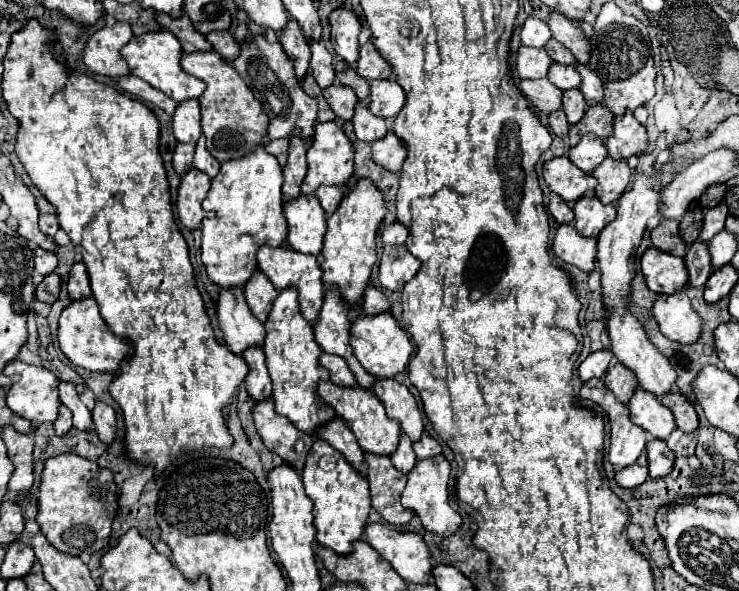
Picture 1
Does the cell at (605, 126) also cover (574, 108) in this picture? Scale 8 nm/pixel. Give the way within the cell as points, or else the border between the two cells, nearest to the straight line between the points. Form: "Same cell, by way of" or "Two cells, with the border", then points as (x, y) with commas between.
Two cells, with the border (569, 125), (579, 122), (584, 117), (585, 111), (587, 110), (587, 106)

